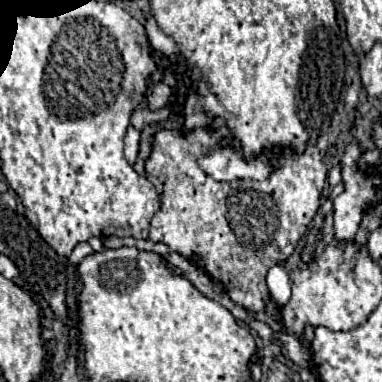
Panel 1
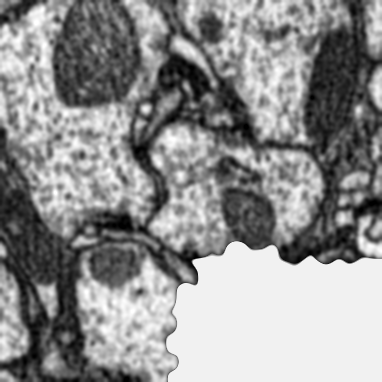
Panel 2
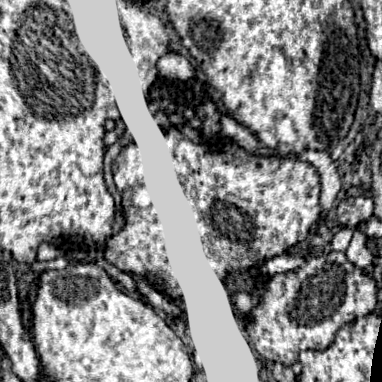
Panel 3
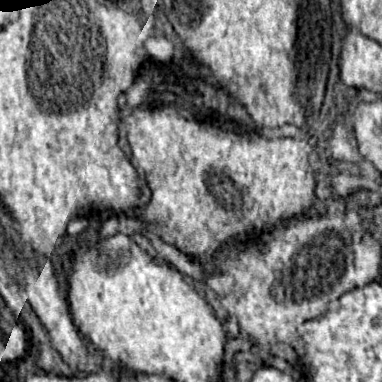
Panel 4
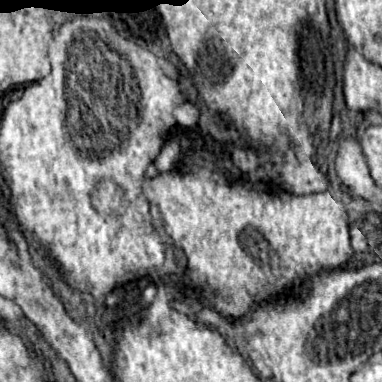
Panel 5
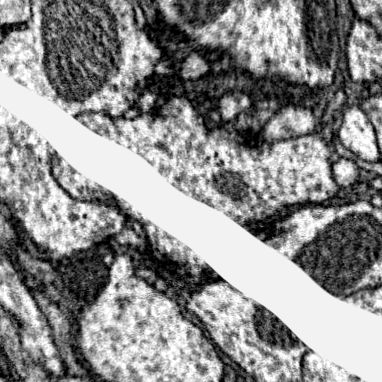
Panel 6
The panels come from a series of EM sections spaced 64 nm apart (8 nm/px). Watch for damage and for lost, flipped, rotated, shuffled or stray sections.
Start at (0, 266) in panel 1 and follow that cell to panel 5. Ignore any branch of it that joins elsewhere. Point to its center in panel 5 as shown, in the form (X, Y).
(7, 309)

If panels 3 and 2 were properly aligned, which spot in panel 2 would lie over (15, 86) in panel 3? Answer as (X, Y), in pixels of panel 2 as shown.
(56, 65)

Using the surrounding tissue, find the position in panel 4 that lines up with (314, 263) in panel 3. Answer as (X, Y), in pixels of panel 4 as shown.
(311, 234)

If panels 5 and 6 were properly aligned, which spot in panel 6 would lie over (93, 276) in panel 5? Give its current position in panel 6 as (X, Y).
(52, 243)

